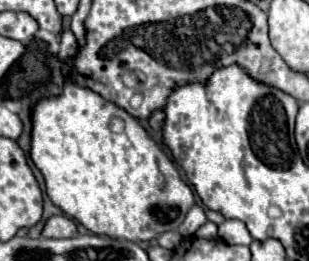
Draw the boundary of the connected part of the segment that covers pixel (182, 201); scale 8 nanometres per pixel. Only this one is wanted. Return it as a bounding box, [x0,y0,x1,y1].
[30,83,194,243]

